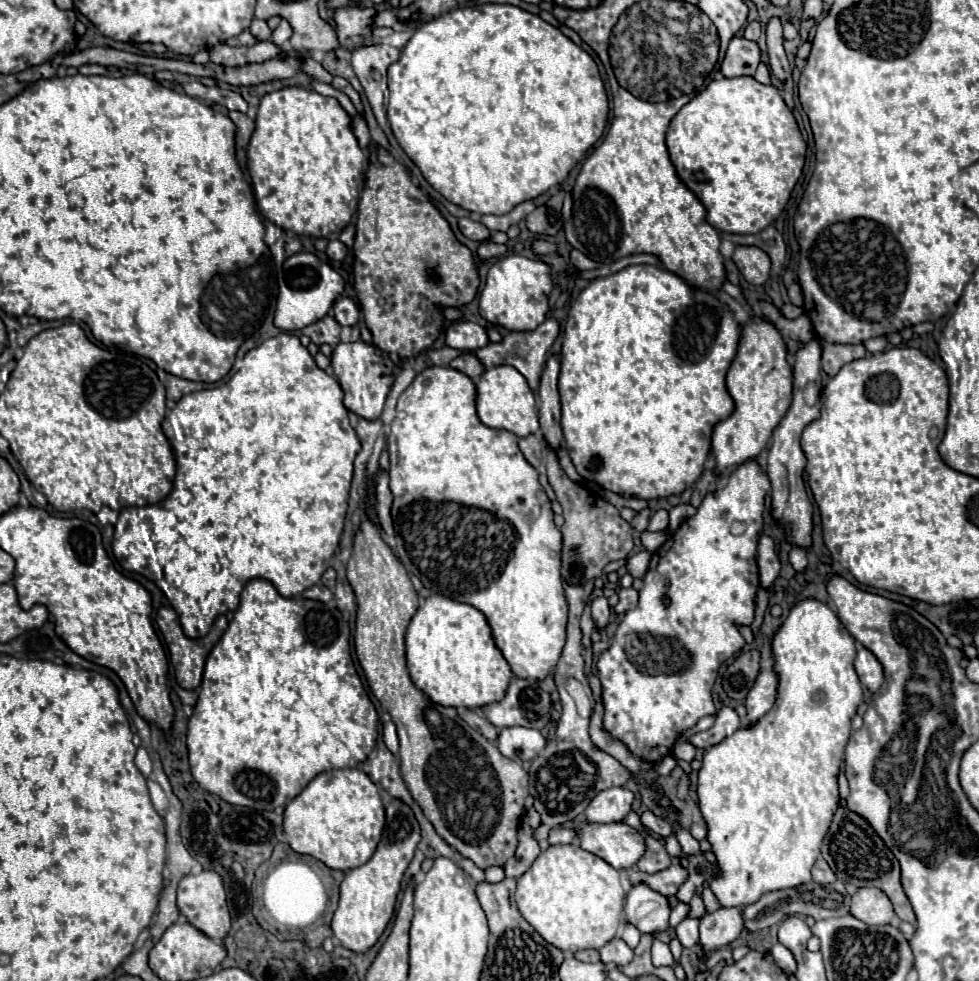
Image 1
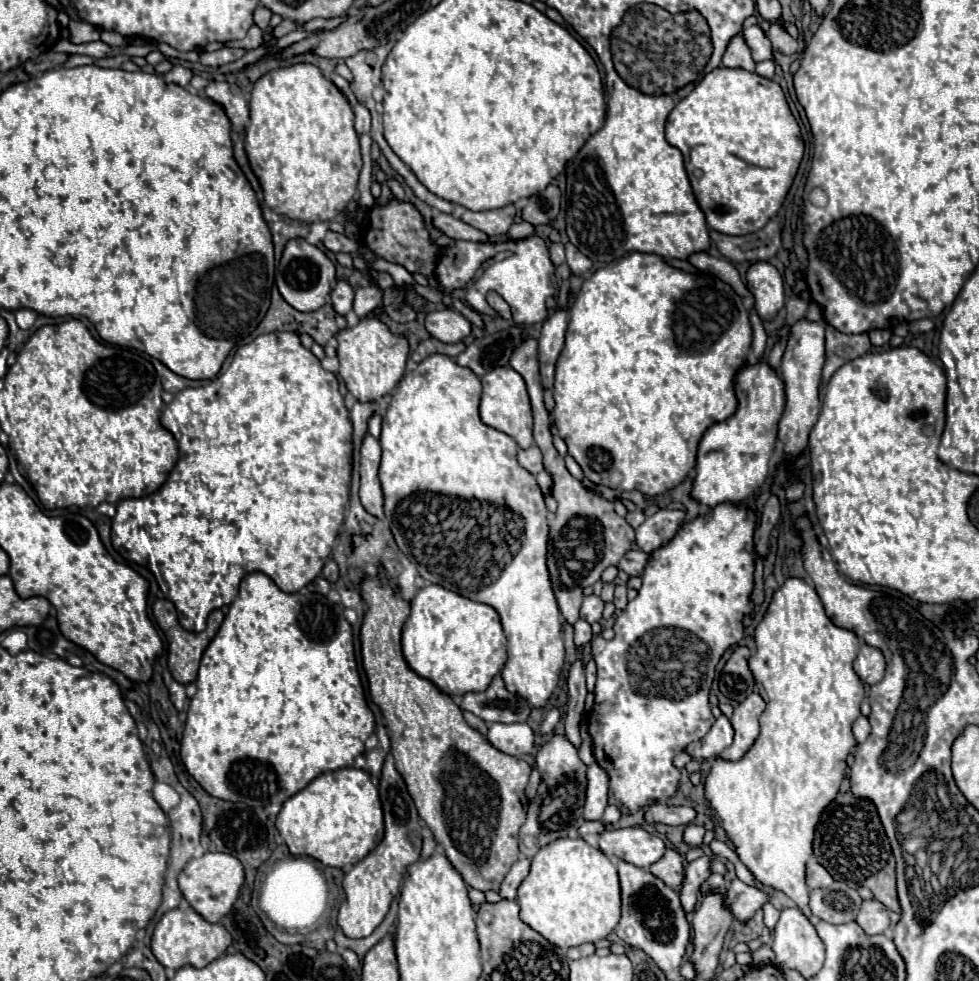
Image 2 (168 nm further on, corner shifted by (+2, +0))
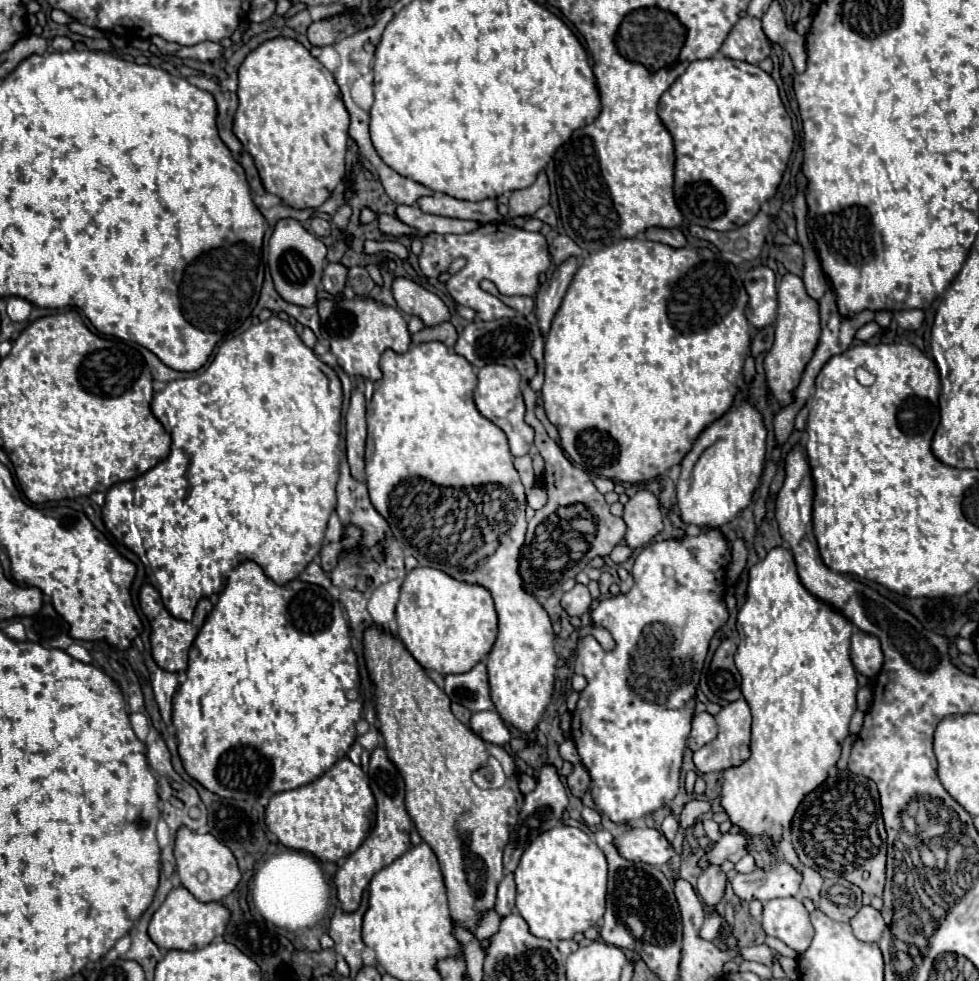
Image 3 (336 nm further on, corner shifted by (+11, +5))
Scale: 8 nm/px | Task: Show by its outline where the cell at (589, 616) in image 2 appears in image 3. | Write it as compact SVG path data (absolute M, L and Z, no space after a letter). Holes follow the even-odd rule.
M575 585L569 593L563 593L561 599L561 607L567 611L567 615L571 617L581 617L583 613L587 613L591 609L591 595L589 589L585 585Z

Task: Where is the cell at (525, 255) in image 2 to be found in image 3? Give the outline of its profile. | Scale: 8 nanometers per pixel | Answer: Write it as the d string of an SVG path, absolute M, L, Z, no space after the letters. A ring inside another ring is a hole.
M503 221L481 225L477 231L465 233L465 235L429 233L421 237L421 241L423 241L423 253L419 257L419 267L423 265L425 275L429 275L429 263L445 263L447 255L453 255L453 251L457 251L457 255L461 257L467 257L467 265L447 281L447 291L457 303L469 305L471 309L475 309L483 321L507 317L511 315L511 311L493 295L489 295L489 299L485 301L485 291L481 291L479 281L483 279L493 281L501 295L535 297L539 289L539 277L549 269L549 263L551 263L547 243L541 233L517 229Z

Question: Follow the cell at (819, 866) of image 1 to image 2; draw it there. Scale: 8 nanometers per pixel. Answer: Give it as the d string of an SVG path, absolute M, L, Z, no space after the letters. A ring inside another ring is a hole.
M810 860L806 864L806 884L808 888L828 888L832 884L832 876L816 862L816 860Z

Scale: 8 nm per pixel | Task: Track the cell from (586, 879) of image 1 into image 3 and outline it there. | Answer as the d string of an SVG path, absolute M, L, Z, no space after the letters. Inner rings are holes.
M563 825L551 831L541 833L523 853L519 867L515 869L517 883L517 911L527 921L531 935L559 941L573 939L575 933L583 933L589 927L595 927L605 913L605 895L607 895L607 861L601 849L597 849L591 837L575 827Z

